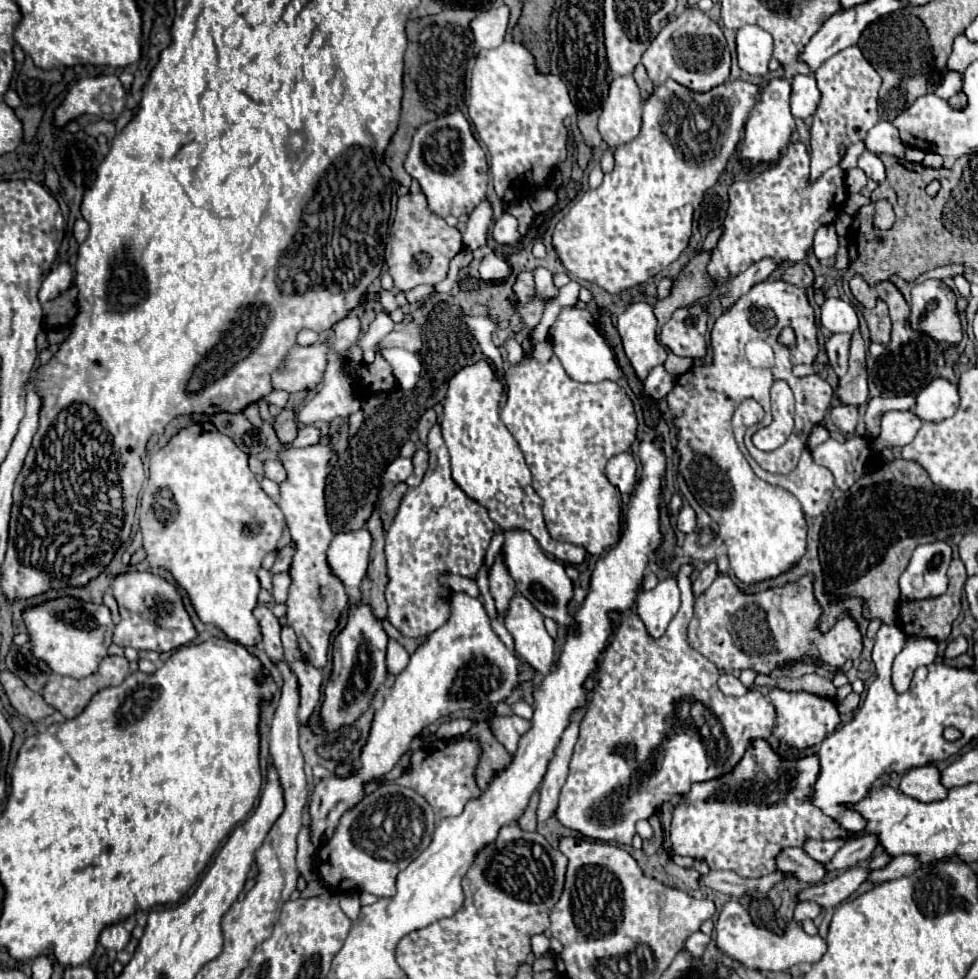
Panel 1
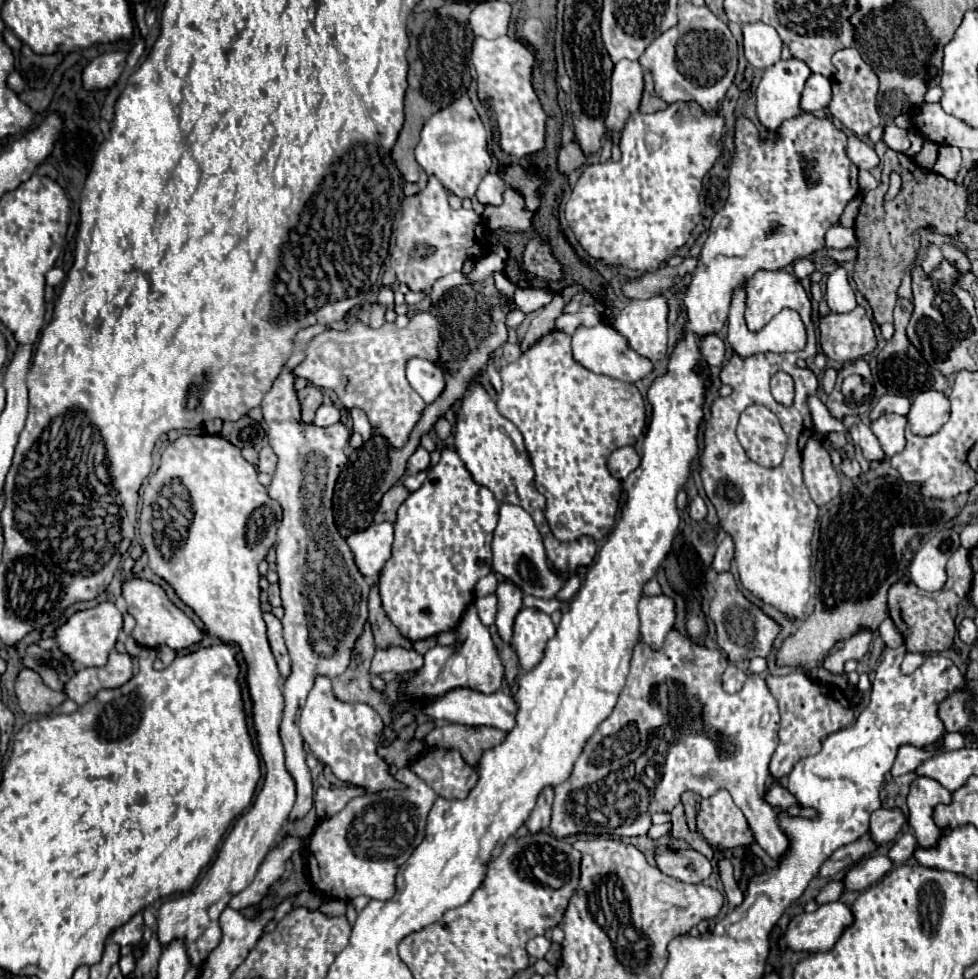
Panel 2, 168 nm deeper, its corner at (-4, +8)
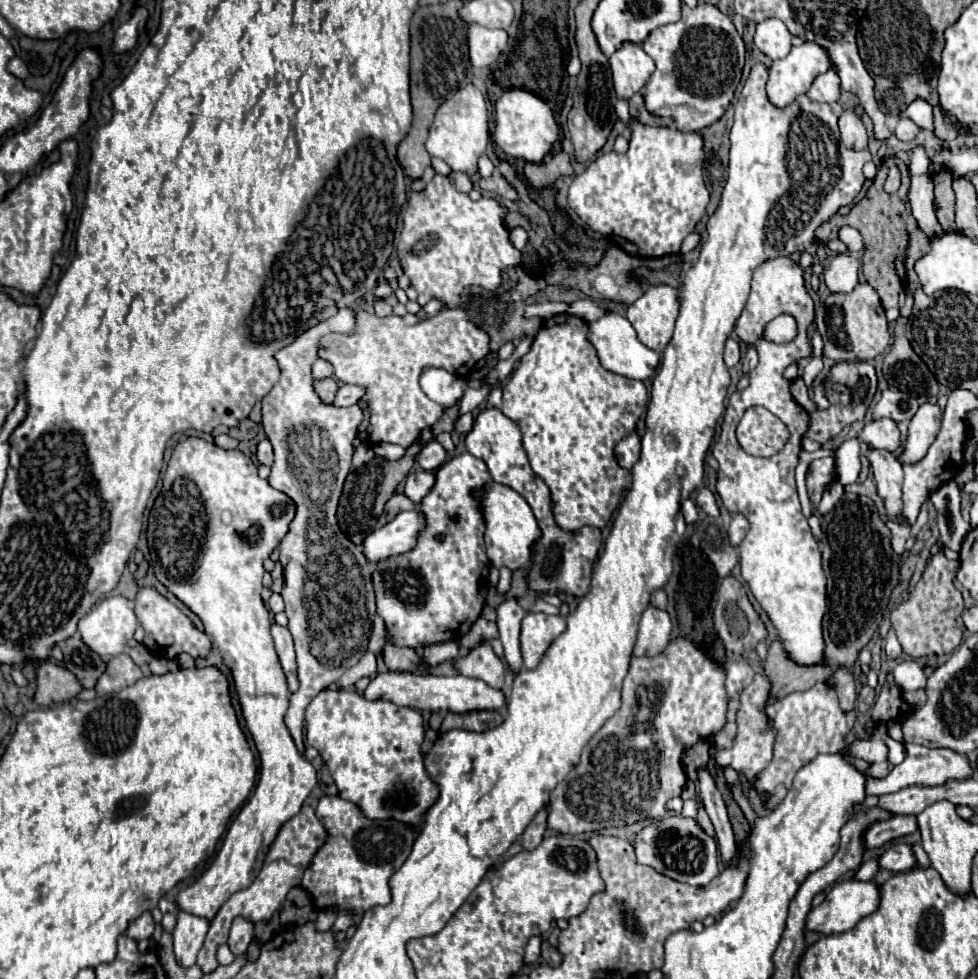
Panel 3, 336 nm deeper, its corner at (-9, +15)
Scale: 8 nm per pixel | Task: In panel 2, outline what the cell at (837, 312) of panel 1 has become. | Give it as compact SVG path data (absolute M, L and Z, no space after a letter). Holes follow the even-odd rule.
M838 267L836 271L832 271L828 275L824 297L828 301L830 311L834 311L834 313L848 313L848 311L852 311L852 307L856 307L854 289L850 287L848 273L844 267Z

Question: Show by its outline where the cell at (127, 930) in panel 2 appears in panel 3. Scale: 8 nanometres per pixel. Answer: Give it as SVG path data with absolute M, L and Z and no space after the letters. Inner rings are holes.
M143 912L139 918L135 918L135 920L129 924L129 928L127 928L125 934L127 934L129 938L133 938L133 940L147 940L147 938L151 938L153 928L155 928L155 924L153 924L151 914L149 914L149 912Z

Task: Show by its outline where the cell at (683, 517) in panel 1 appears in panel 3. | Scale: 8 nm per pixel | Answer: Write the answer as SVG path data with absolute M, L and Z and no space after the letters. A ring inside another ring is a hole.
M701 488L697 492L697 498L695 498L695 504L707 514L707 516L717 516L719 514L719 508L717 508L717 502L715 502L715 496L709 488Z

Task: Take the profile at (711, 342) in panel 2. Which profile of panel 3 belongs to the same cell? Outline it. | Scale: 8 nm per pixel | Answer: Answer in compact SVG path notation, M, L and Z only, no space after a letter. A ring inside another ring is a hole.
M729 338L729 340L725 342L725 364L727 364L727 366L735 366L735 364L739 362L739 358L741 358L741 354L739 354L739 344L737 344L737 340Z

